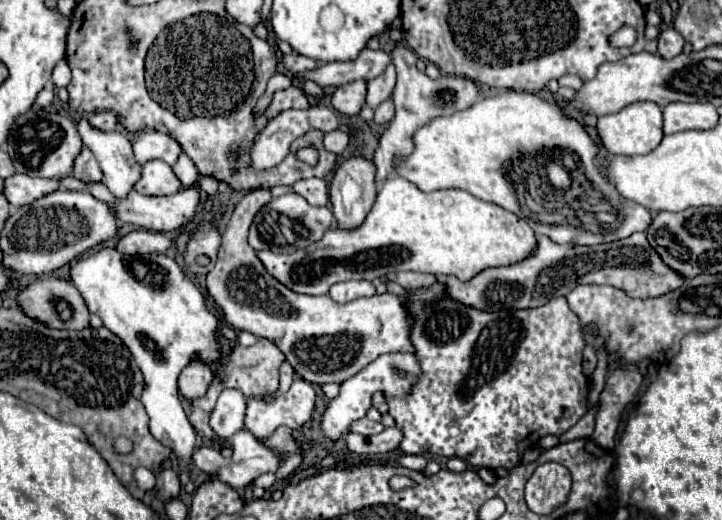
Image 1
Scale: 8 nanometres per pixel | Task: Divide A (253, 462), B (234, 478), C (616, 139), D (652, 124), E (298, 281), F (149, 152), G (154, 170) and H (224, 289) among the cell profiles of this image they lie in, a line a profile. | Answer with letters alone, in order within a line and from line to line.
A B
C D
E
F
G
H

